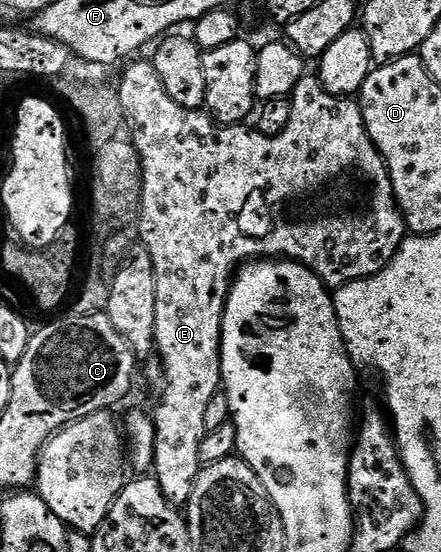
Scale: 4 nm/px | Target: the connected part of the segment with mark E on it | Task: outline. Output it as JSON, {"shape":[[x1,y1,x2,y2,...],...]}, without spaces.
{"shape":[[135,59,126,66,127,70,119,77,117,82,117,88,119,91,119,98,121,99,121,107,127,112,127,121,131,125,131,134,133,135,133,143,137,147,139,152,139,162,143,168,143,207,139,211,139,223,137,226,137,232,139,237,143,240,142,248,150,255,153,259,153,267,155,268,155,274,157,275,157,319,155,320,155,347,157,355,161,360,162,368,165,370,165,384,167,386,163,389,163,398,159,401,159,406,153,409,153,420,155,423,155,464,153,466,153,476,156,483,161,487,163,494,169,499,172,505,176,507,186,506,189,498,193,495,193,487,197,483,197,475,200,469,203,468,201,463,201,443,203,442,203,436,207,434,209,428,209,422,207,422,207,412,211,409,211,400,215,396,220,396,221,386,223,383,223,364,221,363,221,355,223,354,223,313,227,310,227,294,231,291,231,283,237,272,237,270,244,263,250,263,256,259,286,259,289,261,298,261,300,265,304,265,306,269,312,269,312,271,323,280,324,285,328,287,338,287,341,285,348,285,350,281,360,281,363,277,372,277,380,273,389,262,391,262,397,255,397,251,403,246,405,238,408,236,409,230,407,227,407,221,403,217,403,212,399,210,399,204,395,198,395,192,393,191,393,183,391,182,391,176,387,170,387,164,385,159,380,155,379,148,373,143,373,139,367,134,367,128,365,127,365,119,361,115,361,107,359,106,358,100,352,99,351,97,338,97,333,95,329,91,325,91,325,87,315,75,305,75,301,79,301,83,297,83,294,93,291,94,289,100,291,102,291,114,289,115,289,123,285,127,285,131,281,131,276,137,267,137,261,132,256,131,254,128,247,129,243,125,220,125,210,113,203,109,186,109,181,107,181,103,177,103,173,100,169,91,165,91,165,87,161,87,161,75,157,75,154,64,150,60,139,61,143,59]]}

